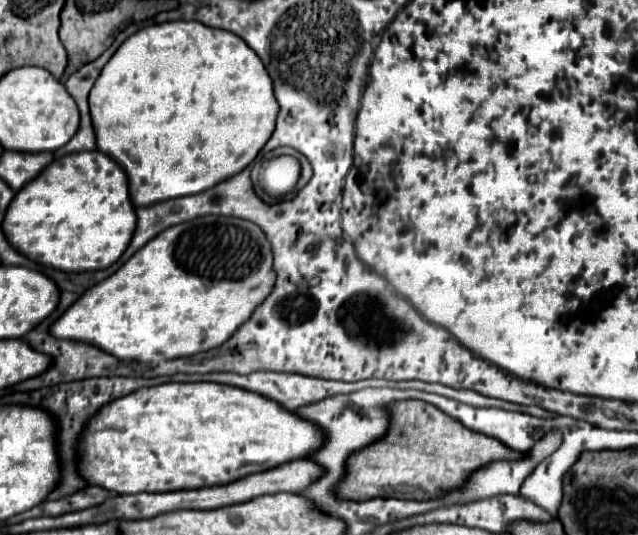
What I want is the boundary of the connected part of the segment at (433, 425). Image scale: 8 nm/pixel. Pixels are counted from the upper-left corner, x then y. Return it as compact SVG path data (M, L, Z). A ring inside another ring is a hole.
M399 400L389 404L389 430L377 444L369 444L347 458L337 496L343 500L367 500L377 496L429 500L445 490L457 488L471 472L491 460L515 460L523 454L511 452L499 440L473 432L439 408L421 400Z

